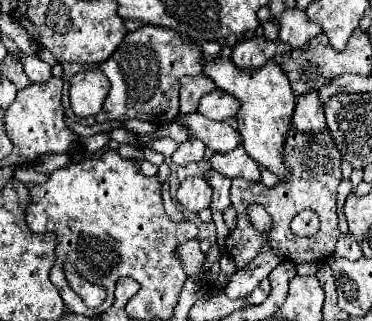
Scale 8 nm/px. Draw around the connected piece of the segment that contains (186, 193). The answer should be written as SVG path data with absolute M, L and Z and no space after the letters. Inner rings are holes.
M187 177L179 183L177 189L177 201L187 211L199 213L201 209L207 209L211 203L211 185L203 177Z

